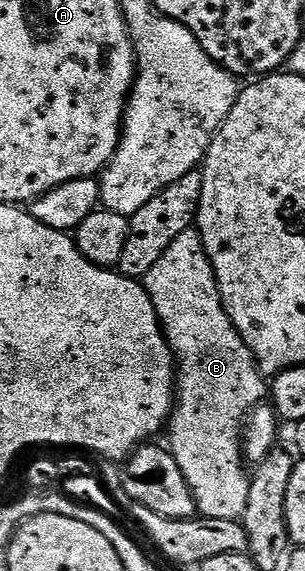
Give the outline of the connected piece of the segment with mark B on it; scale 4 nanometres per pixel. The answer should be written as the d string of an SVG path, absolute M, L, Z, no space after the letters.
M196 228L183 231L183 235L179 235L179 239L175 239L167 251L163 251L159 263L147 271L143 284L175 358L174 407L167 425L167 433L171 435L169 450L183 471L202 516L242 520L247 509L247 496L250 495L250 476L243 465L242 429L247 416L268 396L269 387L253 352L241 340L223 307L213 264L205 253L203 239Z

